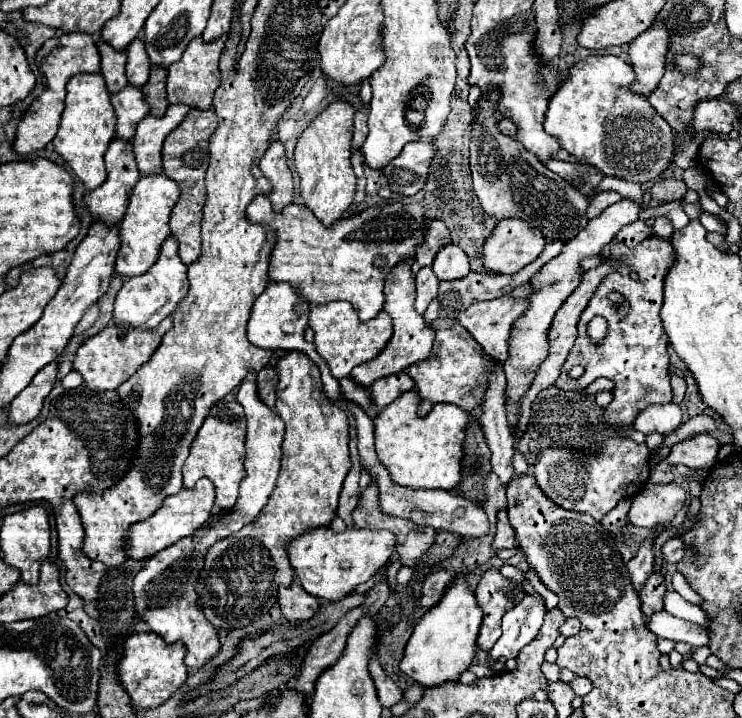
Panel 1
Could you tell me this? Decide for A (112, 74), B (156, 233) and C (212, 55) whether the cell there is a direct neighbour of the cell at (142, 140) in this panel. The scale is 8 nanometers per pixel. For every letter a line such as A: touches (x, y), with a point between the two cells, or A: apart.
A: apart
B: touches (151, 173)
C: touches (182, 104)

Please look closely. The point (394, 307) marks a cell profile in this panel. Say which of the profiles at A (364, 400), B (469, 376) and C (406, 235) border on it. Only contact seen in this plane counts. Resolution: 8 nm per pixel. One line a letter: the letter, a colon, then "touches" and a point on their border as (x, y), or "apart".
A: touches (359, 384)
B: touches (429, 352)
C: touches (387, 276)

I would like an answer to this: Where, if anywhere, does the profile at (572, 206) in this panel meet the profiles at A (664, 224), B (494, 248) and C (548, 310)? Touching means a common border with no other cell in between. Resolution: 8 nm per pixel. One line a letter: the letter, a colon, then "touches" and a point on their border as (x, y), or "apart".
A: apart
B: touches (527, 223)
C: touches (578, 233)

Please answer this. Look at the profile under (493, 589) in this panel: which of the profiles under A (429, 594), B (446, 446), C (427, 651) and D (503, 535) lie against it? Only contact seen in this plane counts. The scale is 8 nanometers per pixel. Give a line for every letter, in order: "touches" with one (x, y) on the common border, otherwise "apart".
A: apart
B: apart
C: touches (482, 617)
D: apart

